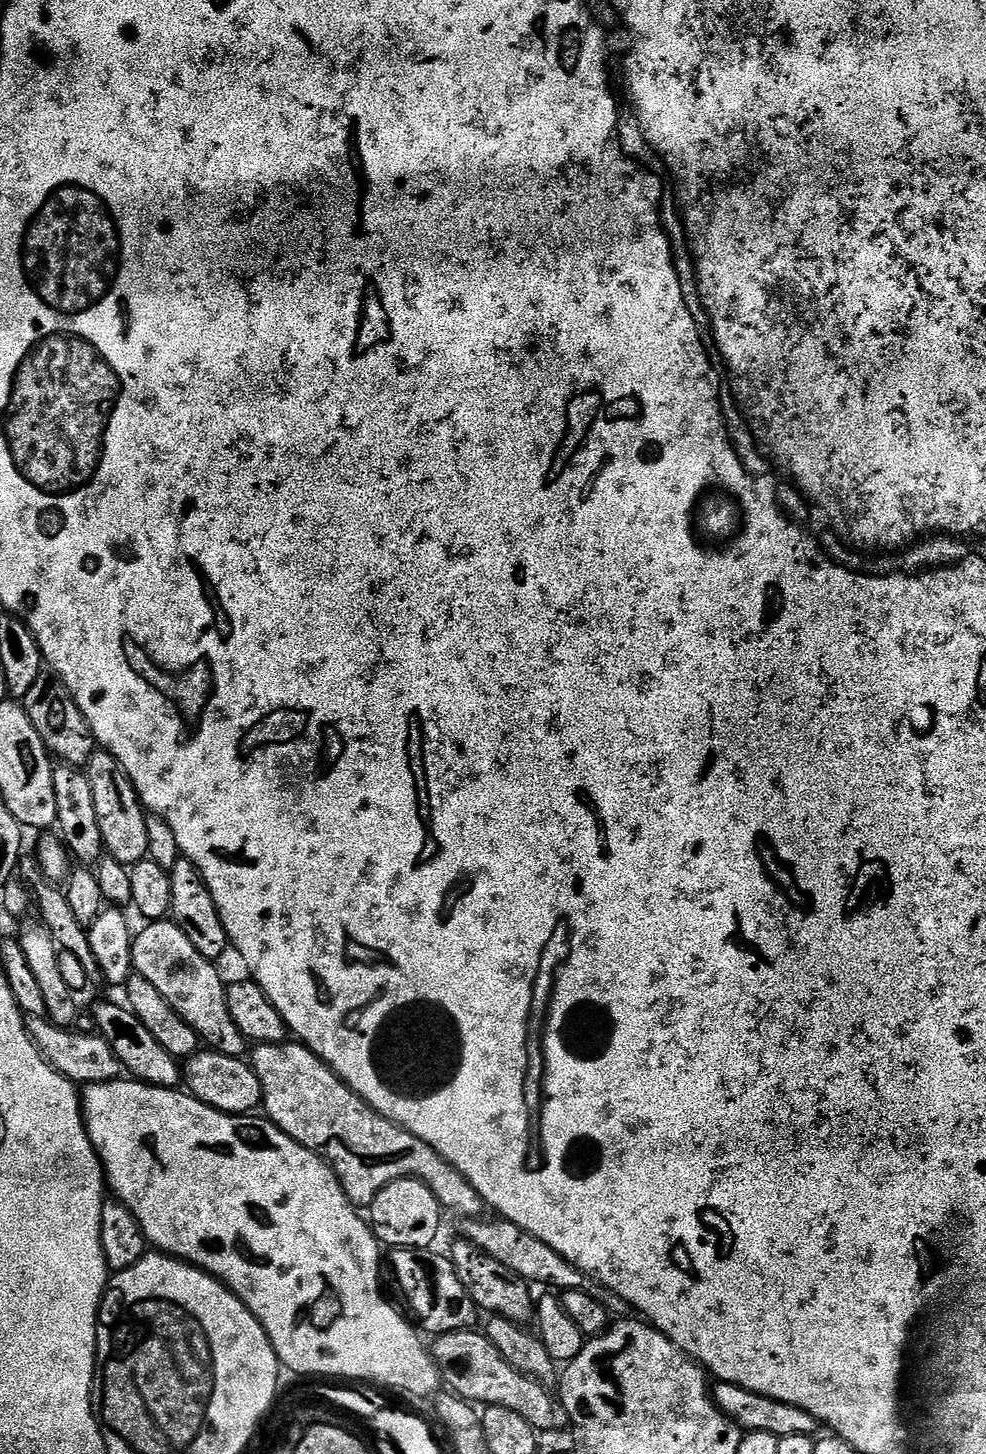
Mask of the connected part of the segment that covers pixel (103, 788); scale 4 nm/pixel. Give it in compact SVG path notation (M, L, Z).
M103 750L93 751L92 759L86 765L86 771L90 791L94 797L94 811L98 814L98 830L102 832L105 853L129 866L148 859L146 809L141 804L130 778L114 758L114 754Z

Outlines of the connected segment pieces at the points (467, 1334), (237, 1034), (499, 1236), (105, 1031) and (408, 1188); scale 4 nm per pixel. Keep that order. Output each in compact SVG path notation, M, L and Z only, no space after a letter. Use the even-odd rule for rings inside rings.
M461 1330L458 1332L441 1332L430 1344L432 1359L441 1369L447 1370L442 1376L443 1383L448 1384L455 1395L476 1406L505 1407L520 1414L535 1430L552 1428L558 1416L558 1404L548 1393L549 1389L537 1380L514 1370L502 1354L489 1341L483 1331ZM553 1400L553 1401L552 1401Z
M165 918L143 925L145 928L135 933L132 942L132 967L135 975L146 978L158 989L158 994L170 1002L170 1006L200 1035L201 1041L211 1051L227 1056L247 1057L250 1041L234 1026L230 1018L230 1008L226 1006L227 987L219 977L217 965L202 958L198 950L191 945L186 934L178 930L171 919Z
M468 1218L463 1221L463 1239L469 1244L473 1244L478 1250L482 1250L490 1258L495 1258L497 1262L502 1262L506 1270L510 1270L516 1276L521 1276L524 1280L540 1284L549 1284L549 1289L563 1290L569 1292L575 1288L583 1289L586 1278L558 1250L546 1246L546 1242L538 1242L534 1234L514 1226L509 1220L503 1218Z
M96 1004L92 1008L92 1020L95 1031L106 1038L106 1042L110 1042L110 1046L114 1050L114 1054L118 1054L121 1065L125 1069L128 1068L135 1079L145 1083L152 1084L156 1088L174 1088L179 1089L182 1084L182 1064L177 1057L170 1054L170 1050L166 1050L166 1046L162 1046L162 1042L158 1042L158 1038L154 1038L154 1034L150 1034L150 1030L146 1030L146 1026L142 1026L142 1022L132 1013L131 1008L120 1004Z
M411 1178L390 1182L366 1208L366 1216L372 1225L372 1232L381 1245L388 1247L389 1244L389 1249L392 1250L431 1249L436 1235L440 1232L440 1215L442 1215L440 1203L438 1198L434 1198L430 1186Z

